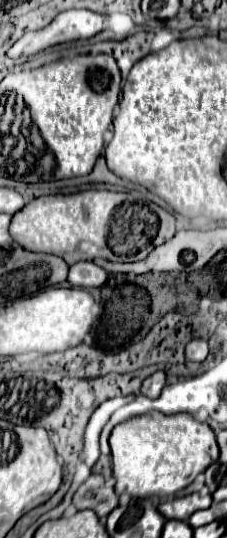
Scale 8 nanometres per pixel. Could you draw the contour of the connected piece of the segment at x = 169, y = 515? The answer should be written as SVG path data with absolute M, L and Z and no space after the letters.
M187 494L181 498L171 498L167 502L163 502L159 506L159 512L167 518L167 520L181 520L187 522L189 516L197 510L209 508L211 506L211 494Z

